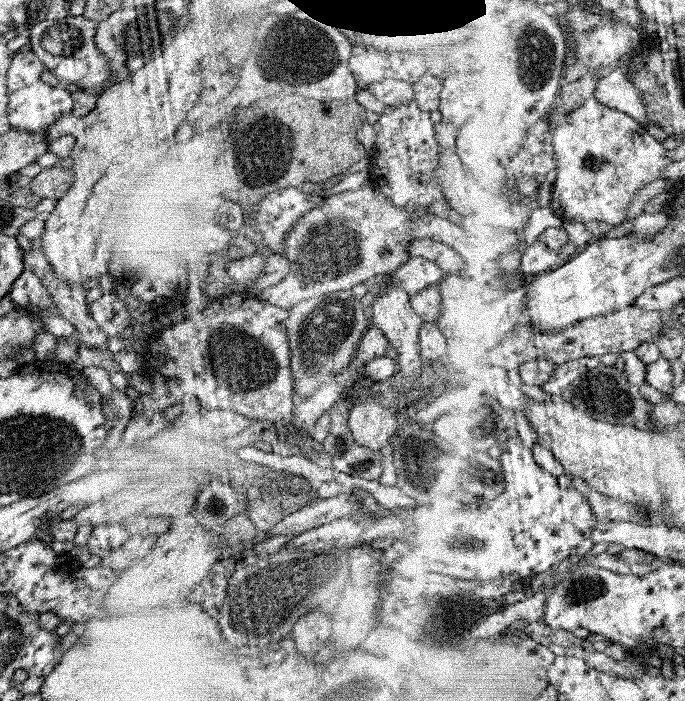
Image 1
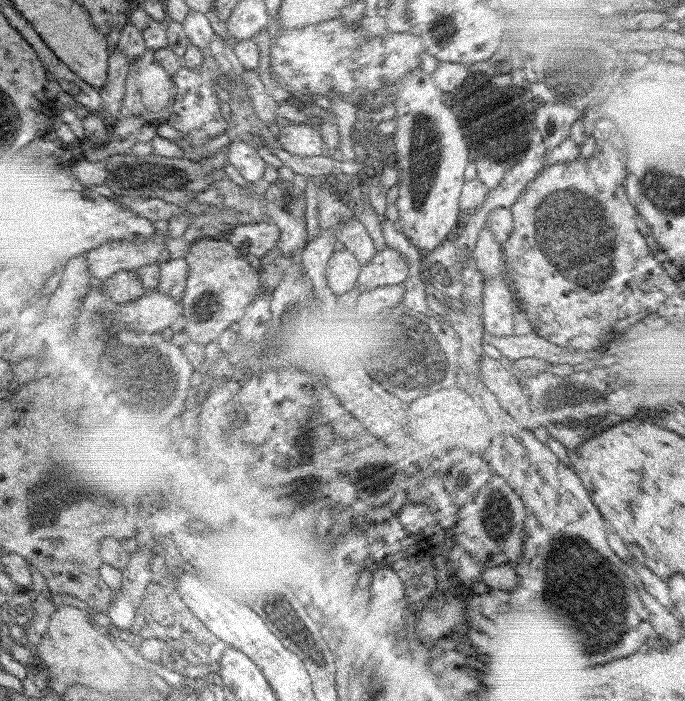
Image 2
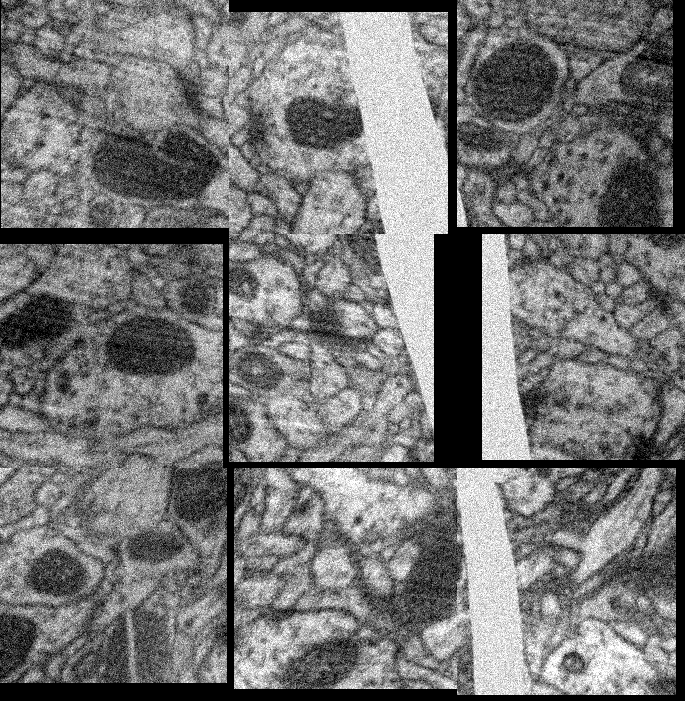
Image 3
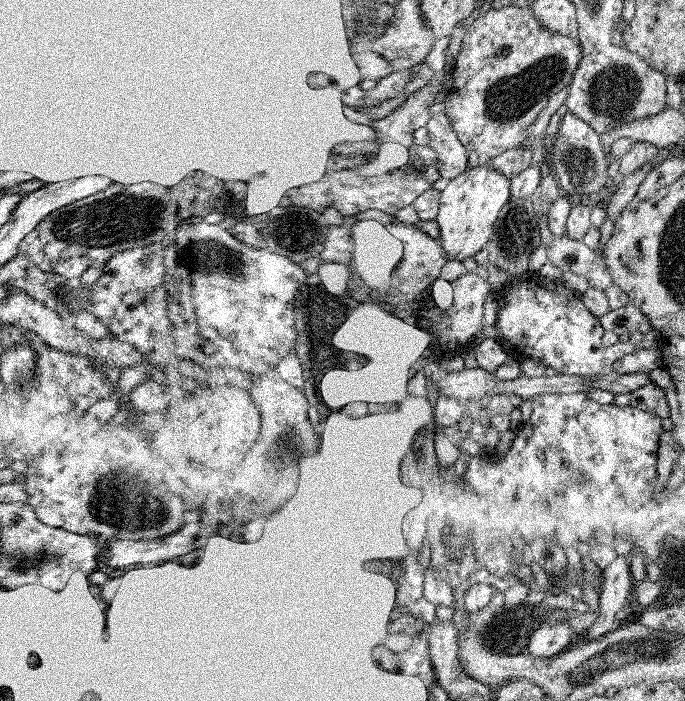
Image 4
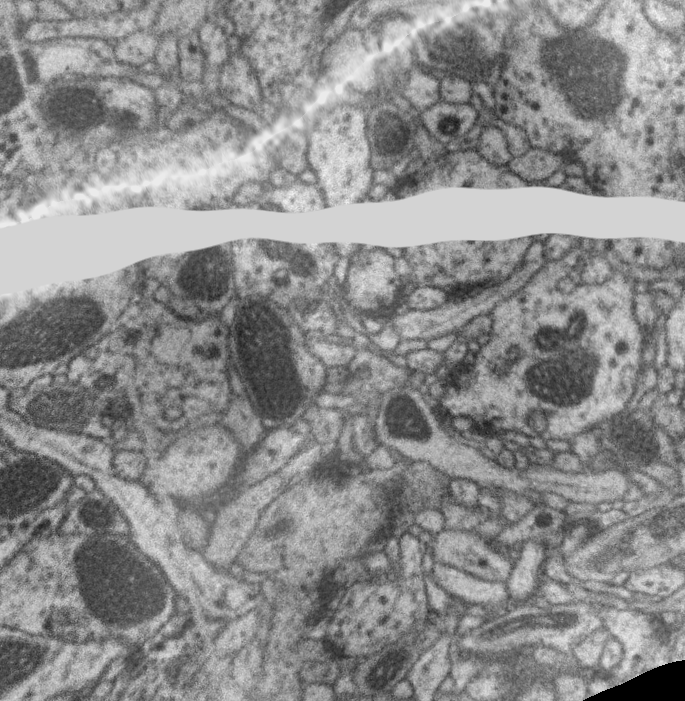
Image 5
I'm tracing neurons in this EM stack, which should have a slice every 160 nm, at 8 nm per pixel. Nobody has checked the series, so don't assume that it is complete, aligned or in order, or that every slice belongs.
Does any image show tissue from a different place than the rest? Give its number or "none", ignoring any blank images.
none

